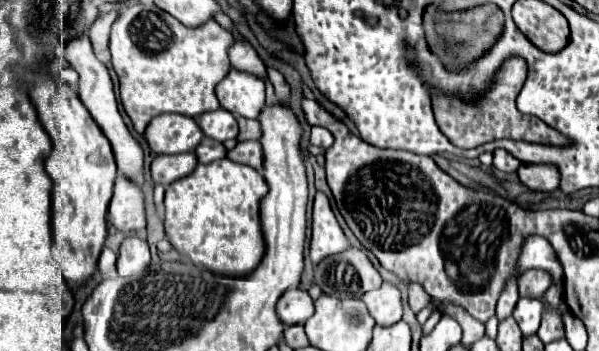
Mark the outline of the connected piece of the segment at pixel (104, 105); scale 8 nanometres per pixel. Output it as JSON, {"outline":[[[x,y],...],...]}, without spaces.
{"outline":[[[79,36],[75,40],[71,40],[65,48],[65,58],[67,62],[77,70],[79,74],[79,86],[77,86],[77,94],[83,102],[83,106],[87,108],[87,112],[93,116],[93,120],[99,124],[101,132],[107,136],[107,140],[111,142],[111,148],[113,148],[113,154],[115,154],[115,162],[117,162],[117,168],[119,172],[129,178],[131,182],[135,182],[137,186],[143,184],[143,148],[141,144],[131,136],[131,132],[127,130],[119,110],[117,110],[117,100],[115,100],[115,94],[113,94],[113,84],[111,84],[111,78],[109,78],[109,72],[107,68],[95,58],[93,54],[93,48],[91,48],[91,42],[89,42],[89,36]]]}

